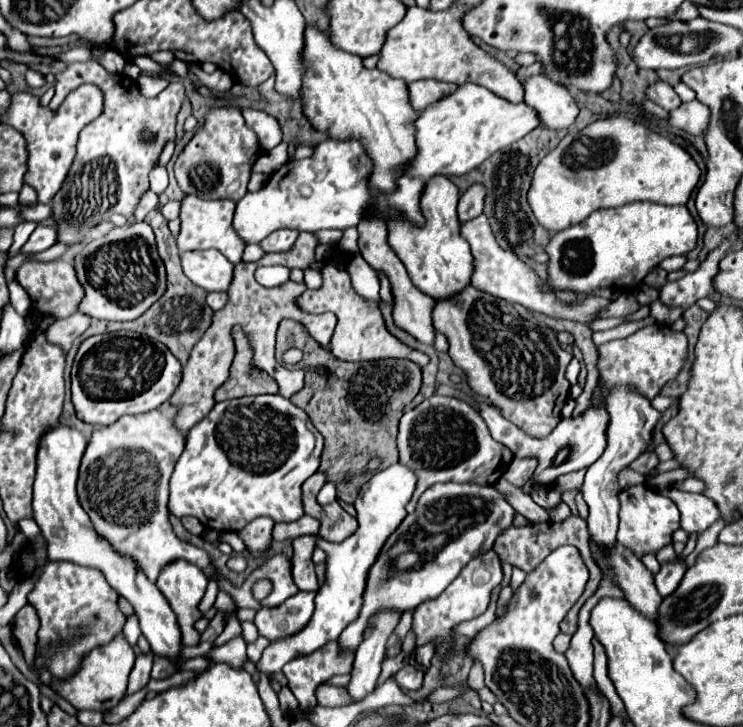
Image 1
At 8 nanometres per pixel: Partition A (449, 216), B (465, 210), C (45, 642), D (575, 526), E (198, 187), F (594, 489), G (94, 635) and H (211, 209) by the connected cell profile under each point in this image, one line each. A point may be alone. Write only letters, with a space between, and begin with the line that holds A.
A
B
C G
D
E
F
H

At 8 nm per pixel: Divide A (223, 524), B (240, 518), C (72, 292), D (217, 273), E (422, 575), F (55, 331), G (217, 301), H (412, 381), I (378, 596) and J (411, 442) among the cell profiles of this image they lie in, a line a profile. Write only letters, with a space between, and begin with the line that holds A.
A B
C
D
E I
F
G
H
J

